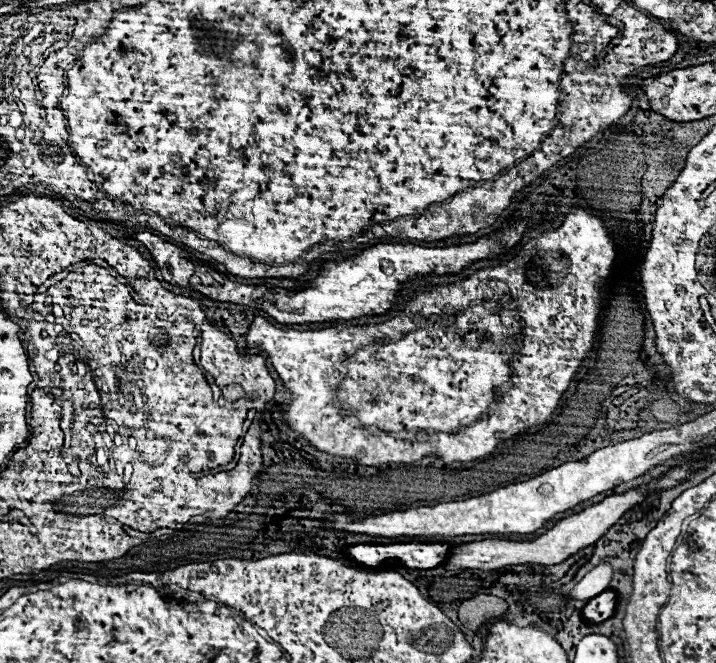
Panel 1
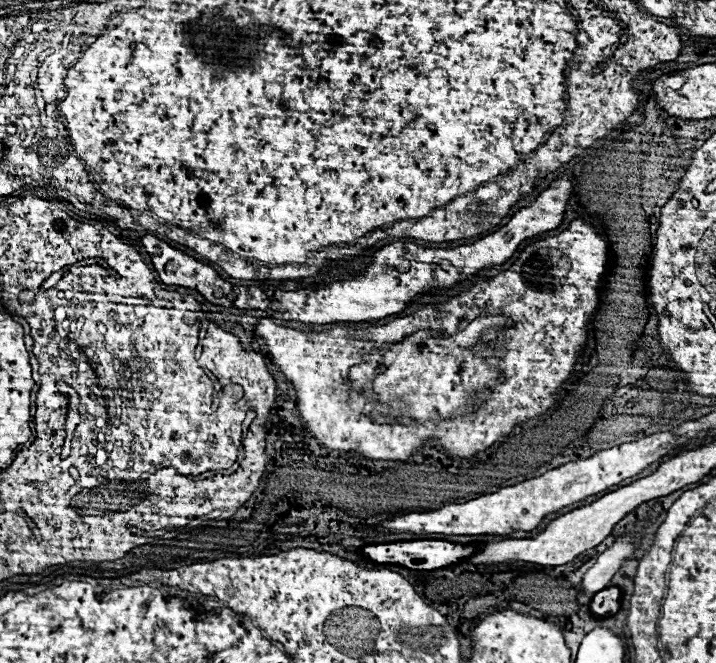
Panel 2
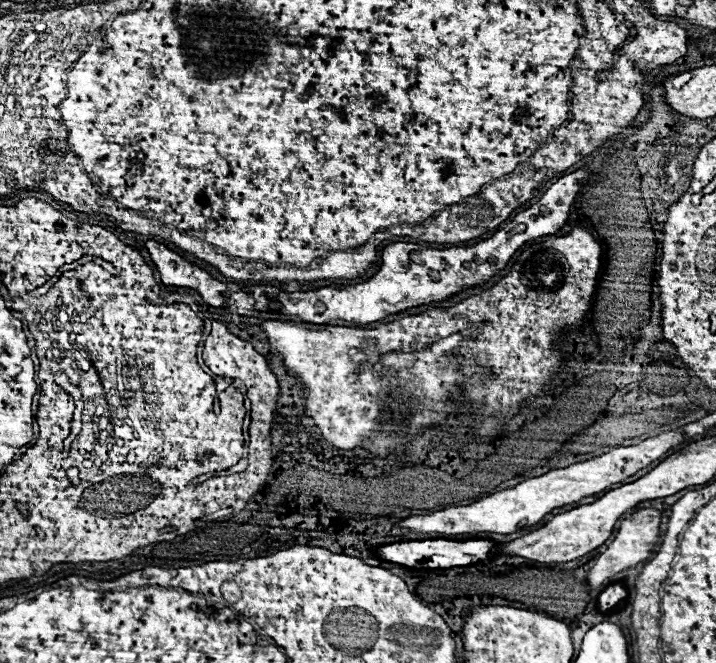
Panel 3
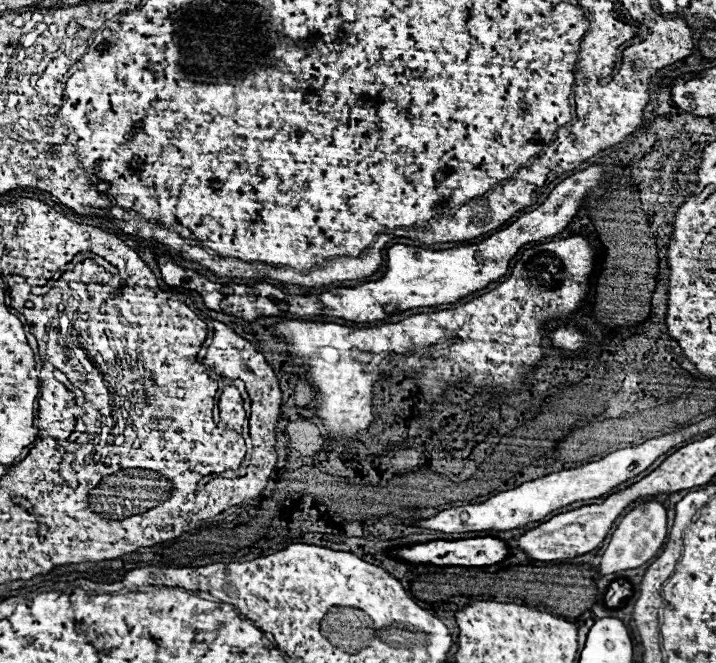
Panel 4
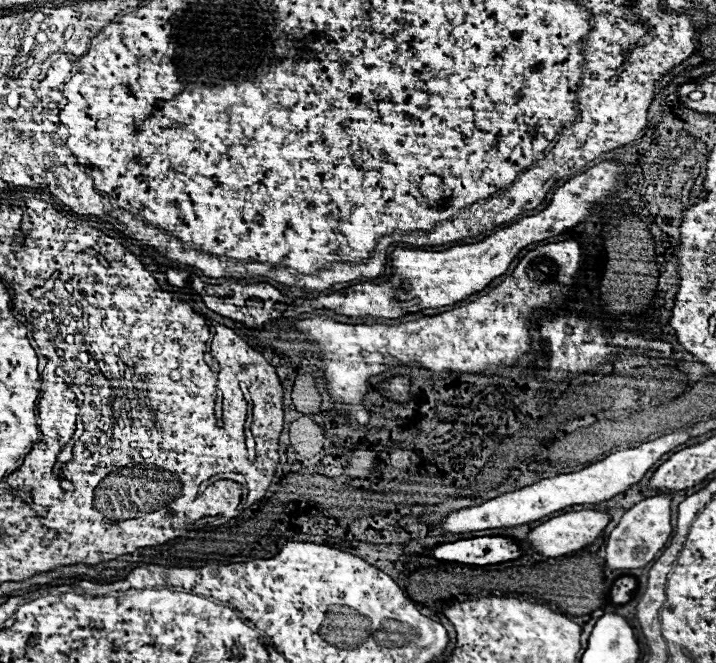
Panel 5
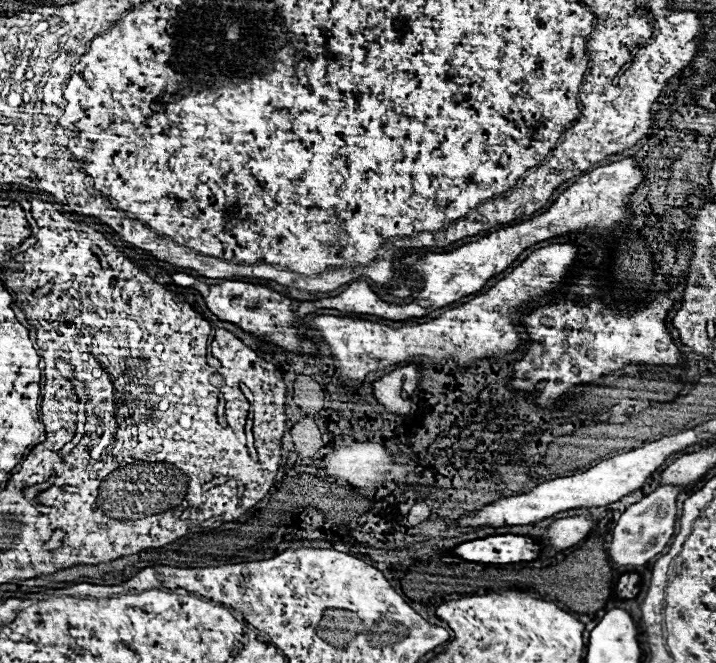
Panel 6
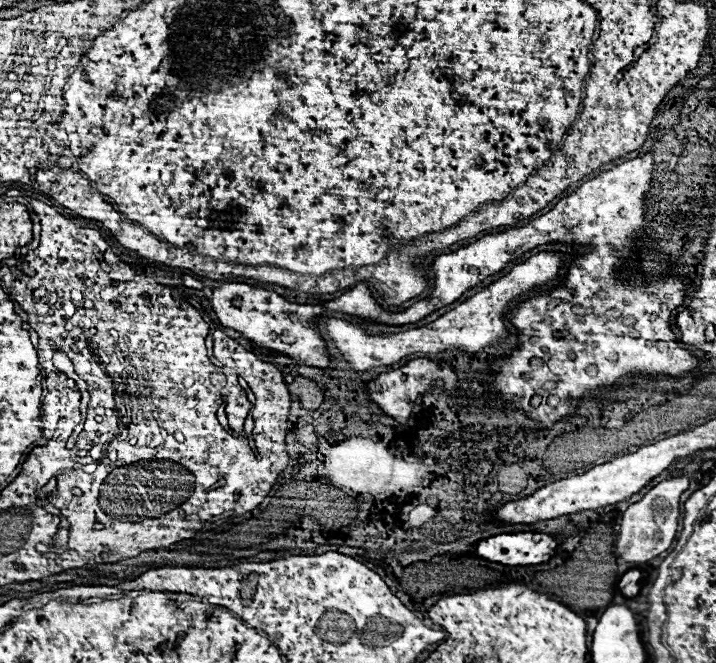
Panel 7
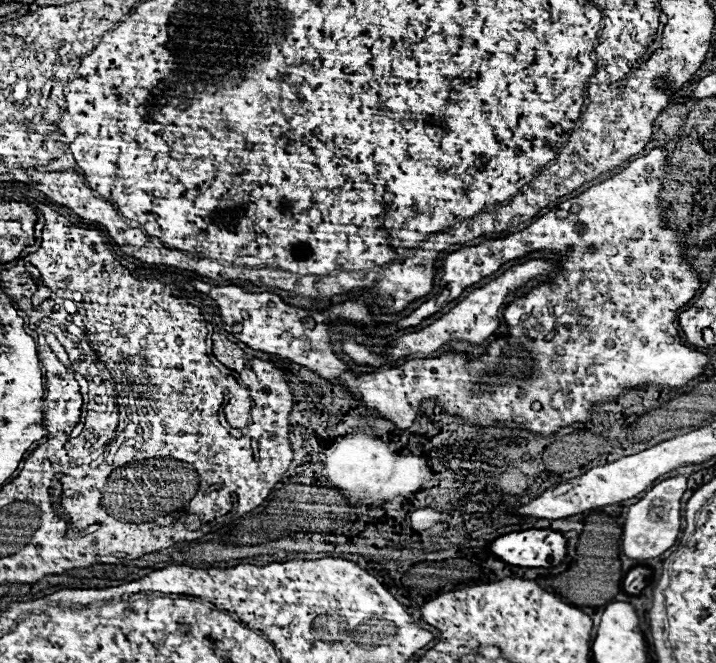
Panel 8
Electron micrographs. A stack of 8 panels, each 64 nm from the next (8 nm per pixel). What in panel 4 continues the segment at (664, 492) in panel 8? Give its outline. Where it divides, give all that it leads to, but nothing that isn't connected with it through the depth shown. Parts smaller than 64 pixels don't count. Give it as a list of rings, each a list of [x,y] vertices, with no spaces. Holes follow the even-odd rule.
[[[652,500],[652,502],[644,502],[640,506],[636,506],[632,512],[628,512],[622,522],[618,524],[616,532],[612,534],[612,540],[606,548],[606,552],[602,554],[602,562],[598,566],[598,576],[596,580],[620,572],[620,570],[632,570],[638,568],[642,564],[646,564],[650,558],[656,556],[656,552],[662,548],[664,540],[666,540],[666,508]]]

